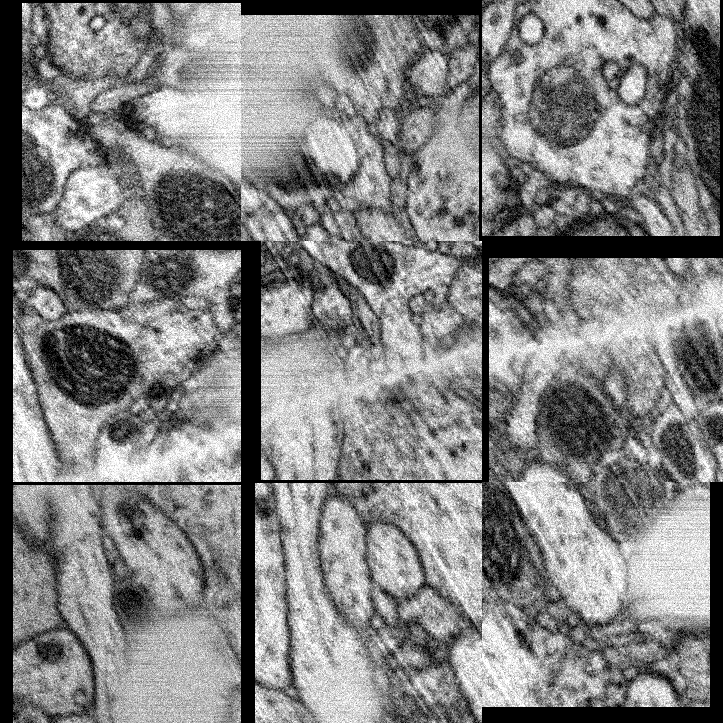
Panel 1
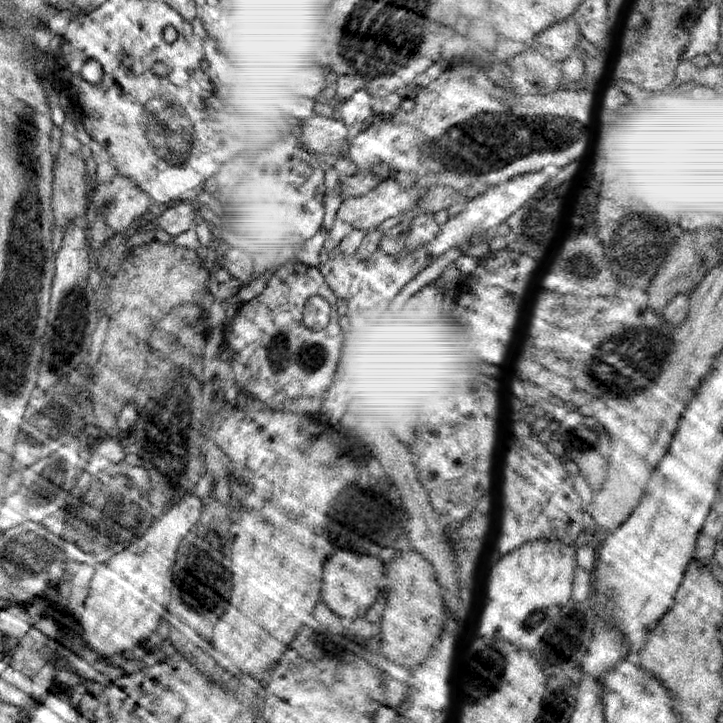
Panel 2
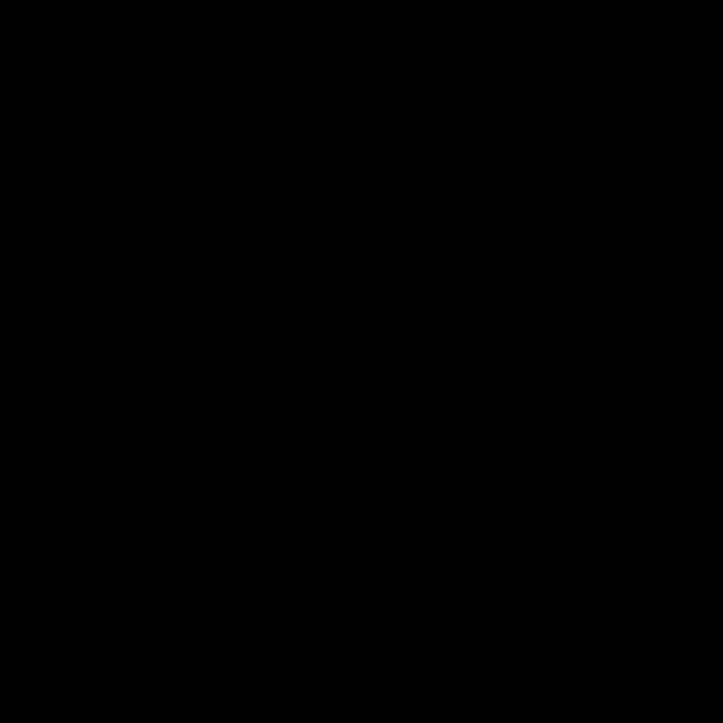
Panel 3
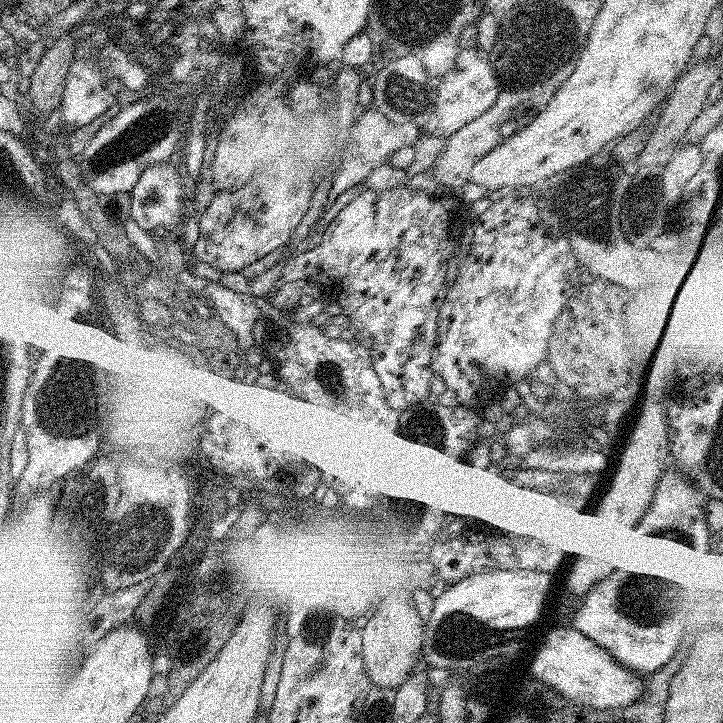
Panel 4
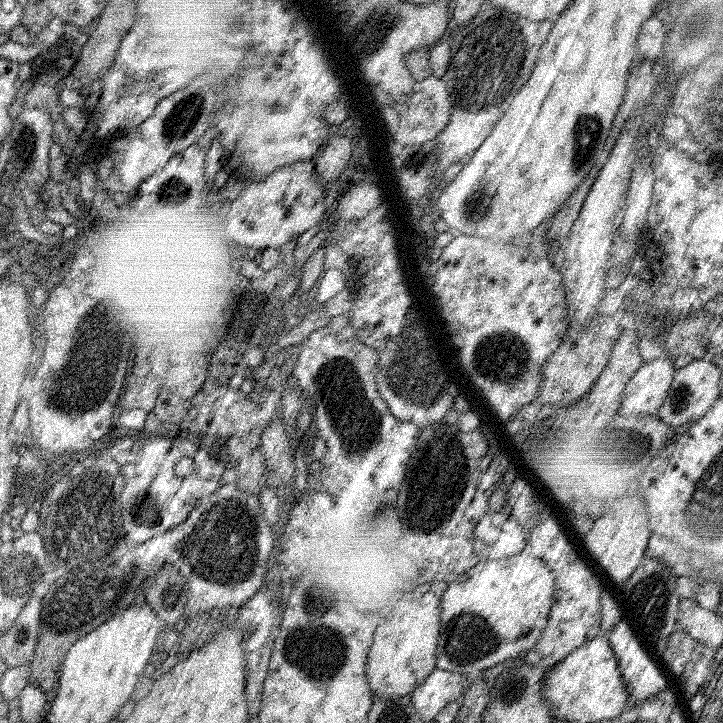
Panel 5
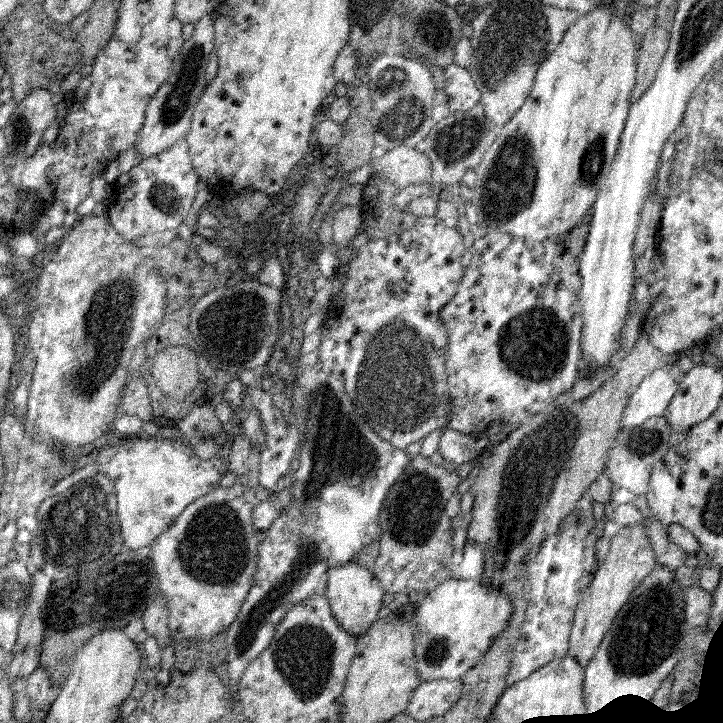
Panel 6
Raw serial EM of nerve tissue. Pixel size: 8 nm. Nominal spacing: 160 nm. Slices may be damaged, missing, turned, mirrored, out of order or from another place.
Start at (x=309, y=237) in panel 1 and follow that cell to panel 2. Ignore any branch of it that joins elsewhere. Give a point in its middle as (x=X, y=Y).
(x=410, y=237)

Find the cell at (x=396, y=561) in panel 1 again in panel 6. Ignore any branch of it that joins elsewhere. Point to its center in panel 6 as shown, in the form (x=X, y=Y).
(x=354, y=594)

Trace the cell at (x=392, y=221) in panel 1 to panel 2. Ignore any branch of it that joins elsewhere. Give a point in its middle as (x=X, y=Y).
(x=387, y=200)

